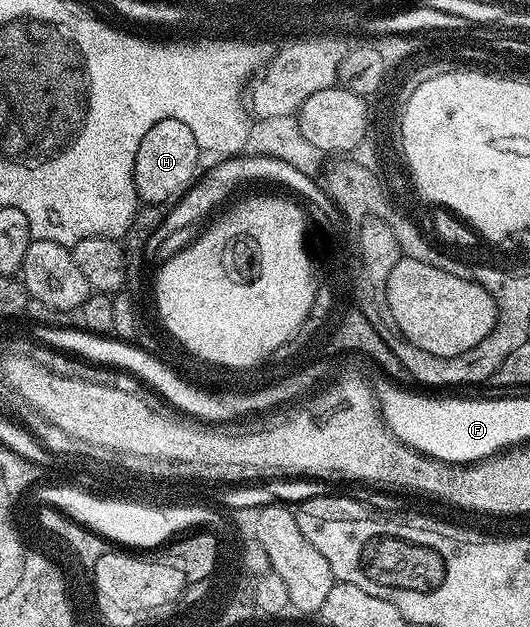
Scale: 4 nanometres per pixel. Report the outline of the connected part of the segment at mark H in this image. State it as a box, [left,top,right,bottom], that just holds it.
[134,119,199,206]

